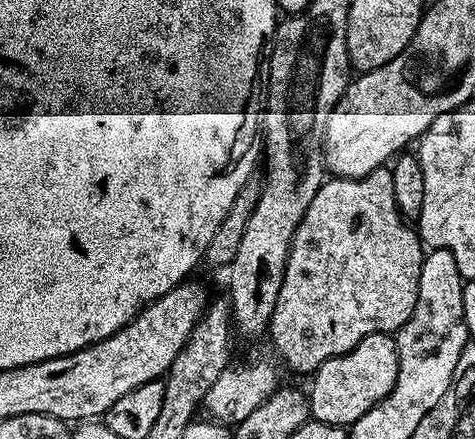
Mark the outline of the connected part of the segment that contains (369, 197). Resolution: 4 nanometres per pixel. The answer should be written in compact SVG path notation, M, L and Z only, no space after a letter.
M386 166L378 167L373 173L369 173L360 179L340 179L338 177L328 178L317 189L317 197L309 201L309 209L305 217L297 225L291 242L291 252L287 258L285 269L285 281L281 285L281 293L277 297L277 305L273 309L273 317L269 328L269 339L275 342L275 351L295 371L307 371L314 373L325 361L333 357L351 351L365 337L369 337L378 331L394 333L409 321L413 313L413 305L417 305L417 289L421 281L421 265L425 254L425 244L419 238L418 230L408 220L404 219L397 207L397 200L393 193L393 177Z

